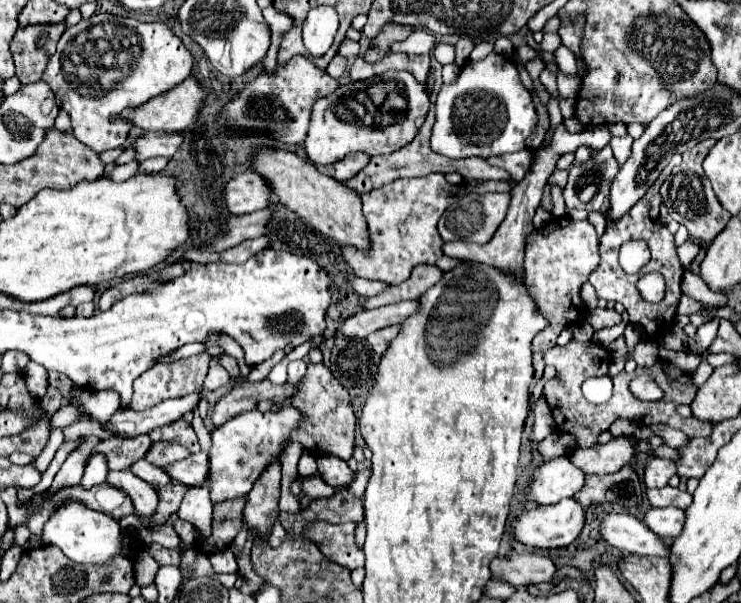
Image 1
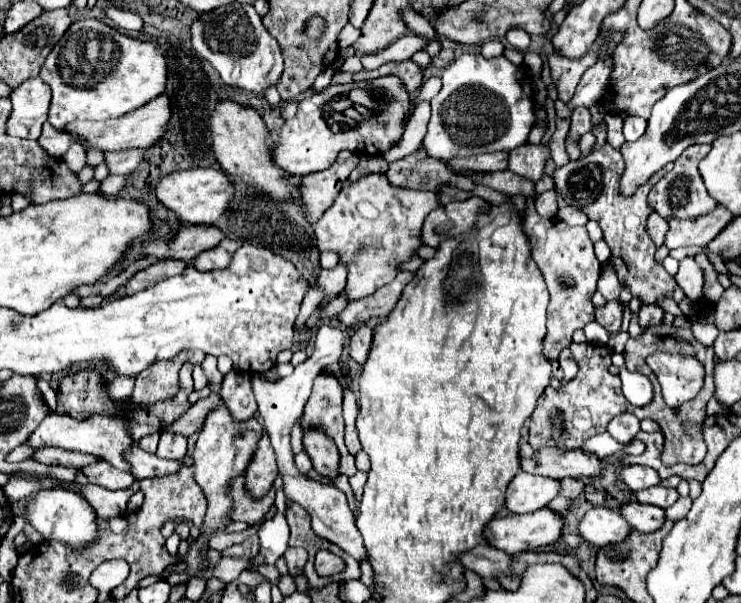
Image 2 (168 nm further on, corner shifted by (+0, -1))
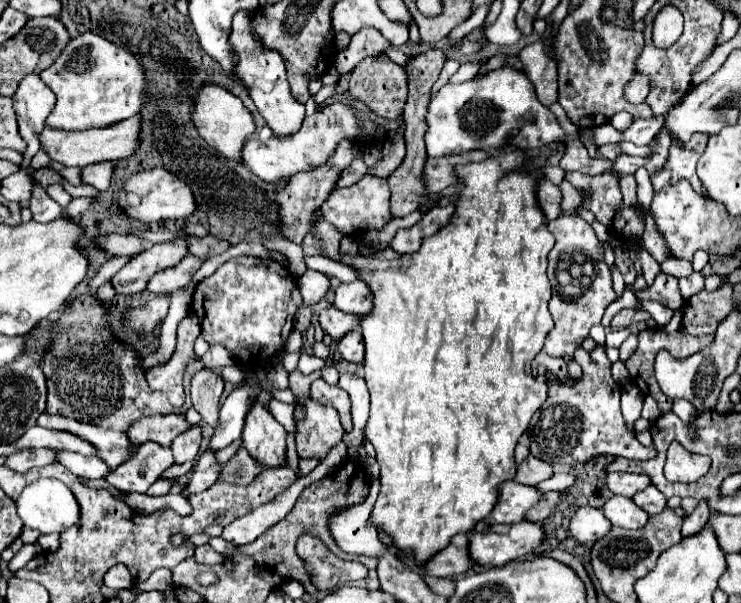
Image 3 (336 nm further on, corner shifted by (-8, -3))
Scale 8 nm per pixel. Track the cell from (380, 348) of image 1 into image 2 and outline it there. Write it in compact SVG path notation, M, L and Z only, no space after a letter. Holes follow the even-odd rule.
M361 326L355 330L355 334L349 338L349 356L359 362L359 364L365 364L367 360L367 354L371 350L371 336L373 336L373 330L369 326Z

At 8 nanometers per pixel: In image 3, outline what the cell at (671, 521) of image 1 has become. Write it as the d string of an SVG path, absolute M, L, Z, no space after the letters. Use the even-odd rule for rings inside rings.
M613 496L611 500L605 502L603 512L607 514L607 518L613 522L613 526L621 526L621 528L643 528L649 522L649 514L639 508L631 498L623 498L623 496Z

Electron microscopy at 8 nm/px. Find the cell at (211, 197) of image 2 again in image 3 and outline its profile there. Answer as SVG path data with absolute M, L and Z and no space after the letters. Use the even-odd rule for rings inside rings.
M153 168L135 174L131 180L125 182L119 194L119 206L131 216L141 222L159 222L159 220L177 220L189 218L197 212L197 200L191 192L191 186L181 180L177 174L169 172L167 168Z

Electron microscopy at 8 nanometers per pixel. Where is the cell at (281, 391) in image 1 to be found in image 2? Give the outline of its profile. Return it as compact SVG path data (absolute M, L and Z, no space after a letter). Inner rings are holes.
M209 394L207 398L199 398L189 410L187 414L183 414L181 418L177 418L175 422L163 426L161 430L167 430L167 432L175 432L175 434L183 434L183 436L191 436L195 434L197 430L201 430L203 426L203 418L209 414L211 408L219 406L221 404L221 398L217 394Z

